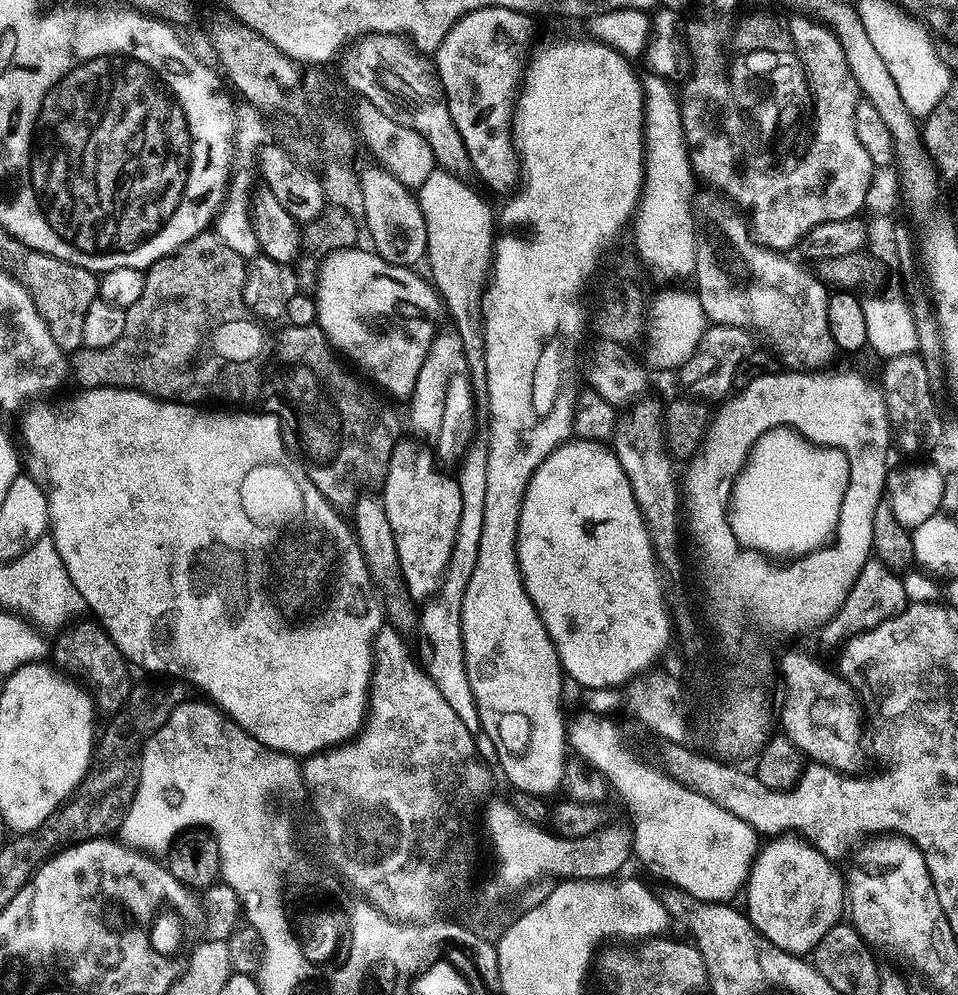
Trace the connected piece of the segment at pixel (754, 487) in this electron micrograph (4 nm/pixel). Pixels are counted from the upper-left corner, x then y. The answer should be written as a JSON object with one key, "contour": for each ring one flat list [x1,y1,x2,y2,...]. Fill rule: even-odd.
{"contour":[[780,425,769,429,766,433,762,433,752,445,752,449,748,453,746,463,733,481,733,487,730,494,732,496,730,504,727,505,727,514,730,520,731,530,741,542,742,545,750,549,756,549,759,553,765,554,769,558,786,557,788,559,797,559,817,549,823,547,834,535,837,525,839,524,842,500,845,498,846,490,851,487,851,459,849,455,838,448,830,446,820,446,818,442,812,441,809,437,789,425]]}

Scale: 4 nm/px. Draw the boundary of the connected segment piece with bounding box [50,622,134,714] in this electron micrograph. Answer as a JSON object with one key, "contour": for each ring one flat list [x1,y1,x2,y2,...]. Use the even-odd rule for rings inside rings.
{"contour":[[91,622,92,624,76,624,71,625,72,632,69,630,64,630,59,633,60,636,56,640,56,645,51,645,50,656,52,656,56,661,54,661,55,667,57,669,63,670,69,677,75,678,83,687,86,689,89,696,92,698,93,705,97,709,100,708,107,714,115,714,124,707,124,703,128,700,128,696,132,692,132,685,134,683,134,676,131,676,128,671,130,671,130,665,124,656,118,650,118,646,114,646,114,642,109,638,107,632,100,627,99,623]]}

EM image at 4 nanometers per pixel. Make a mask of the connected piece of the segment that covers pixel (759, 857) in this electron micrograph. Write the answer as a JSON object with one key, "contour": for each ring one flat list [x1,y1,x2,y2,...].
{"contour":[[784,834,779,838,767,841,768,845,761,847,756,853,756,861,752,864,752,872,748,876,746,896,748,892,748,921,764,935,767,940,774,942,783,952,791,952,793,956,803,957,811,953,818,942,836,924,841,923,846,912,846,880,835,868,833,861,826,857,804,838,792,834]]}

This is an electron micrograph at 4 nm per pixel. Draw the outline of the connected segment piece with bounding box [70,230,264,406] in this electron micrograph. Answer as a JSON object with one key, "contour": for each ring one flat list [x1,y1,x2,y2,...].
{"contour":[[205,230,197,234,194,238,190,238,190,242,186,242,183,244,177,252,171,252,169,256,164,256,161,260,155,260,152,263,152,267,147,269,146,272,146,280,147,283,144,285,144,289,142,290,142,298,138,298,138,302,134,302,126,309,126,330,122,330,122,338,118,338,118,342,114,342,110,346,106,346,105,348,86,348,79,347,75,352,71,353,70,356,70,376,74,381,77,380,79,387,81,389,85,388,129,388,130,390,134,390,135,392,145,392,147,396,155,396,158,400,171,400,173,402,179,402,182,404,195,404,197,406,203,405,205,402,212,402,208,400,244,400,247,396,257,395,258,392,258,384,255,384,254,381,248,380,248,363,251,362,252,359,255,358,256,355,260,352,260,347,263,346,264,340,260,337,260,328,261,325,257,323,255,319,250,315,248,311,248,304,244,300,244,274,246,271,246,260,245,257,238,255,234,250,230,250,230,246,226,246,226,242,222,242,222,238,218,238,215,234,215,231]]}

